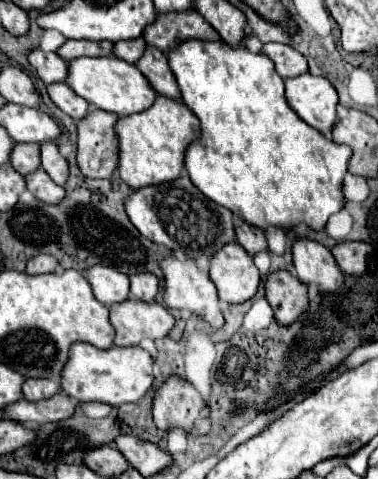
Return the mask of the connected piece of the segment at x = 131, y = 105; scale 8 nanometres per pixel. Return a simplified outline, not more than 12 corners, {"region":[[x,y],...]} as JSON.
{"region":[[118,57],[68,61],[66,85],[120,117],[156,91]]}

